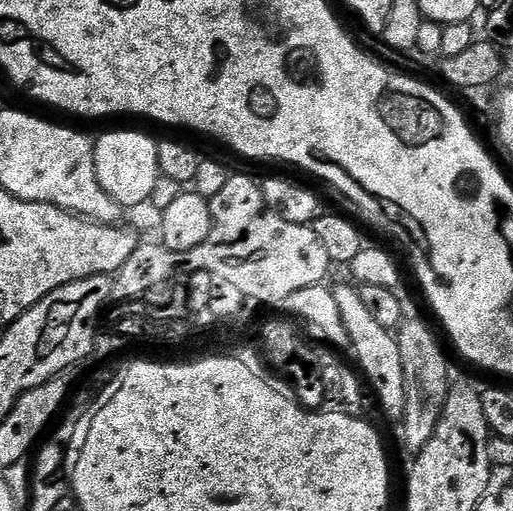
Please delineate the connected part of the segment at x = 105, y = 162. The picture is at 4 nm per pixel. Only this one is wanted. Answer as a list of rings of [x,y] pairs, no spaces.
[[[118,129],[115,133],[106,133],[94,141],[94,158],[96,159],[96,179],[100,179],[100,187],[122,205],[123,210],[130,211],[137,205],[145,206],[149,202],[152,190],[156,188],[156,179],[162,176],[158,162],[158,141],[146,133],[137,133],[134,129]]]

